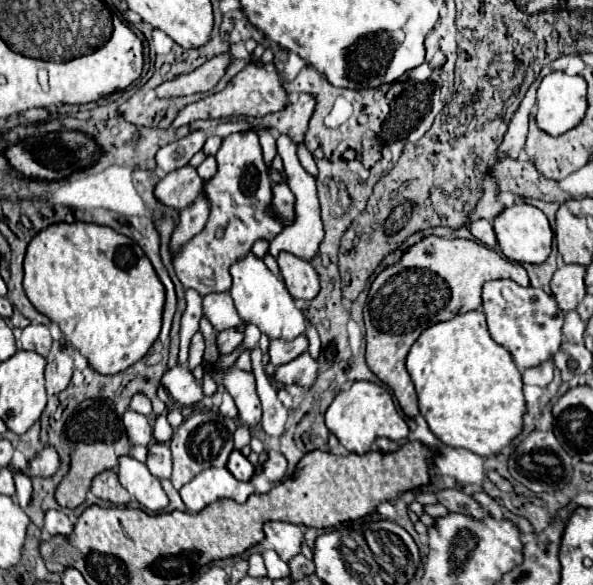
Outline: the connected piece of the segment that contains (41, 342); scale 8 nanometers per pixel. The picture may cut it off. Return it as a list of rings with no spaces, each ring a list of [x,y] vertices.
[[[29,324],[27,328],[23,328],[23,334],[19,338],[19,346],[23,350],[33,350],[41,356],[49,354],[51,342],[53,342],[53,338],[49,334],[49,328],[43,324]]]

